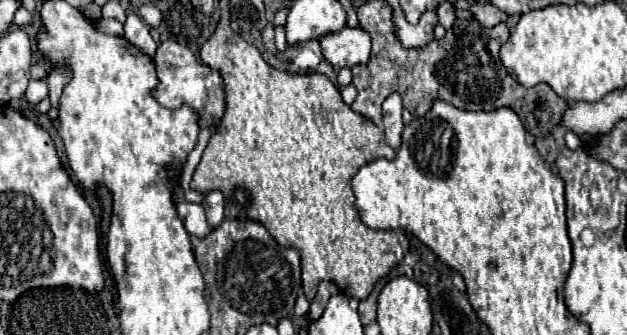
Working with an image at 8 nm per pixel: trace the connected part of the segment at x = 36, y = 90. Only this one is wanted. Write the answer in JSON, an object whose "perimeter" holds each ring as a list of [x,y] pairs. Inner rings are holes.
{"perimeter":[[[46,77],[32,79],[28,83],[28,89],[26,89],[26,99],[36,105],[36,103],[40,103],[46,97],[48,97],[48,79]]]}

